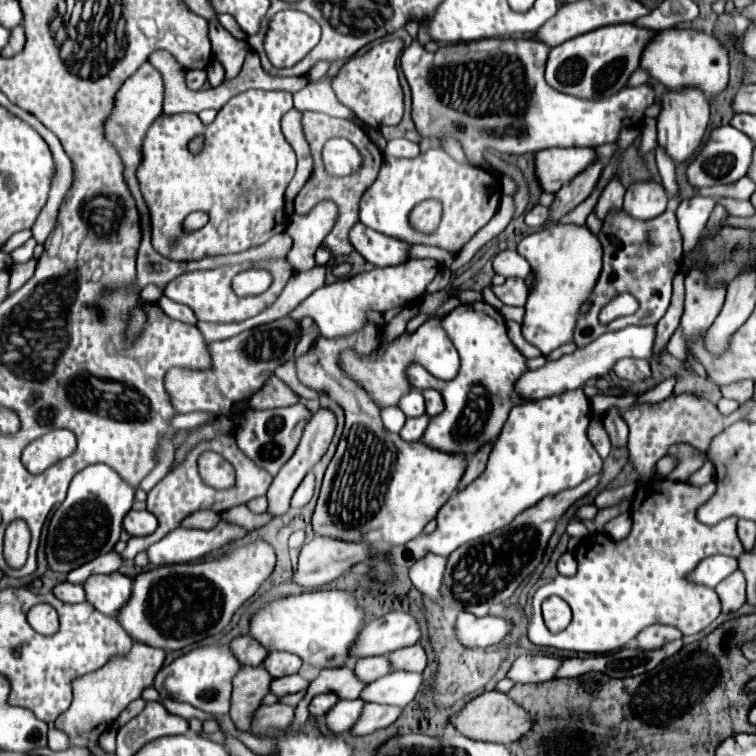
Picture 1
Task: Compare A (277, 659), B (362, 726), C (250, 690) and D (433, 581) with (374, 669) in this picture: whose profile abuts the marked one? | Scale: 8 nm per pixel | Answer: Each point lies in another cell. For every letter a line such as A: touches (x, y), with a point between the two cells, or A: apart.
A: apart
B: apart
C: apart
D: apart

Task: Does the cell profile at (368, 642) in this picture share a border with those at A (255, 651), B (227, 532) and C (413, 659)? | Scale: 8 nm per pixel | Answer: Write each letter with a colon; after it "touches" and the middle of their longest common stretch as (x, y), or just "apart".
A: apart
B: apart
C: touches (403, 647)

